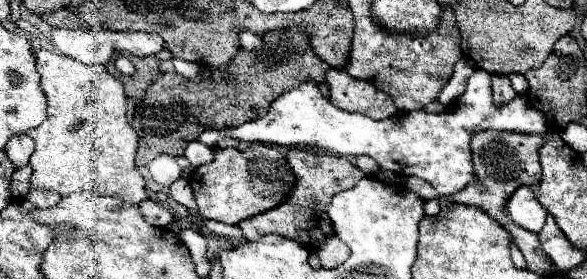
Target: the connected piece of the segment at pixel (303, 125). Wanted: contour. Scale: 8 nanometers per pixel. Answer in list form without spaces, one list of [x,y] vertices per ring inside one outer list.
[[[477,68],[468,79],[466,93],[454,101],[454,107],[446,113],[398,111],[396,115],[374,121],[366,115],[346,113],[328,103],[314,83],[304,83],[290,93],[278,97],[264,117],[248,121],[232,129],[206,129],[200,133],[200,141],[208,147],[216,147],[218,141],[234,139],[244,143],[266,143],[284,147],[312,147],[334,155],[368,155],[382,169],[402,173],[408,167],[408,177],[420,177],[428,181],[438,193],[456,193],[472,183],[474,163],[470,139],[480,129],[494,131],[520,131],[524,135],[542,135],[548,131],[542,111],[528,105],[524,95],[518,95],[512,103],[496,107],[492,101],[490,73]]]

